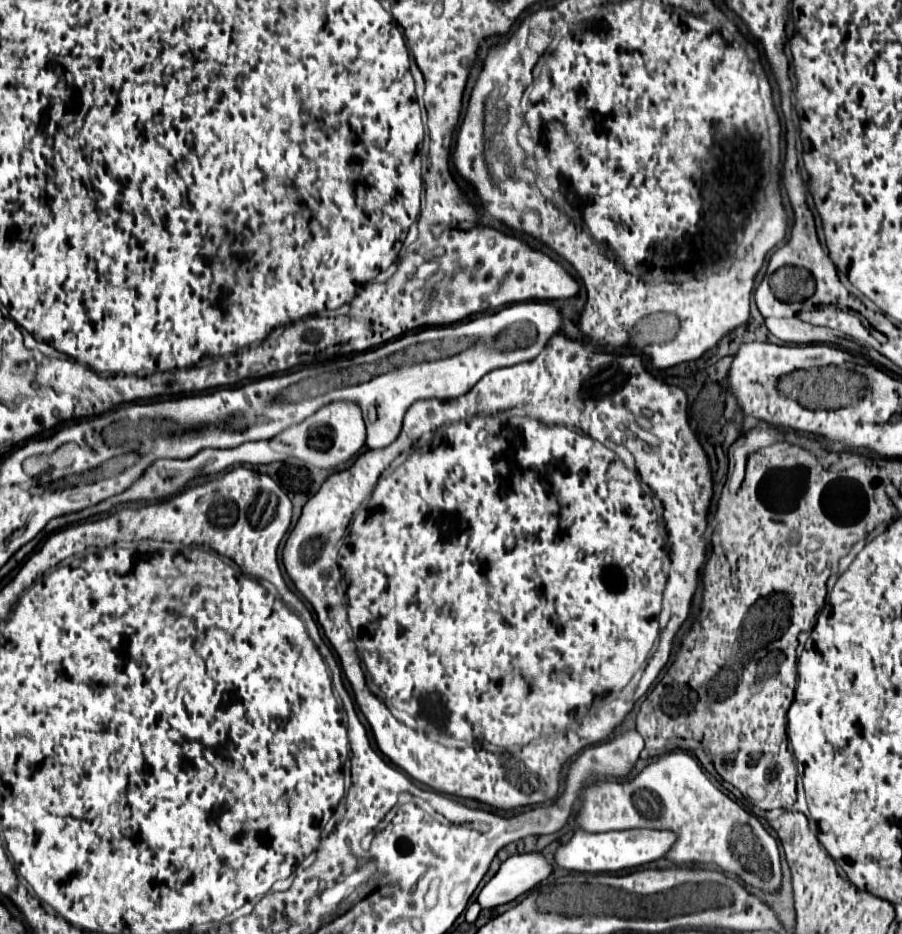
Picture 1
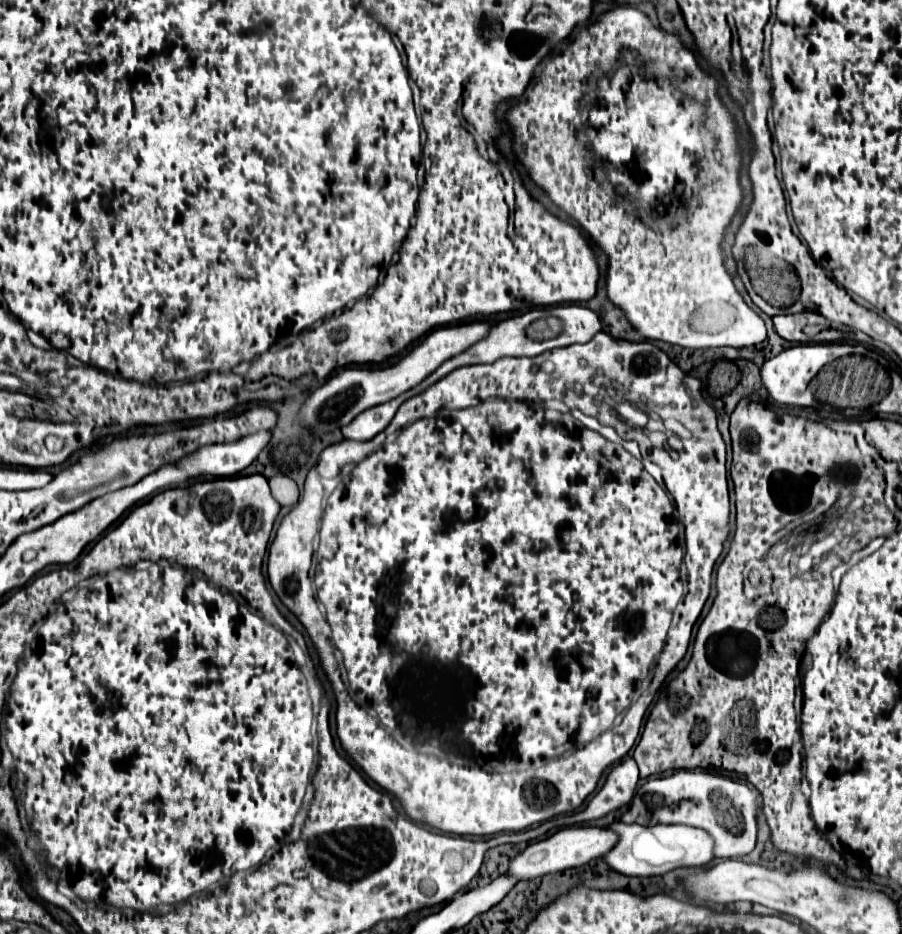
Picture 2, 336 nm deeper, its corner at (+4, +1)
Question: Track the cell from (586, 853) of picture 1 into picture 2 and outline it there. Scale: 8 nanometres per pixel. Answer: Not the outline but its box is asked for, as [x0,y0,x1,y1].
[602,822,712,876]

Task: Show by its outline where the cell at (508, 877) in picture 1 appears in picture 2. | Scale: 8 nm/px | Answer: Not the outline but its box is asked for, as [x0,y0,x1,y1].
[508,826,616,880]

